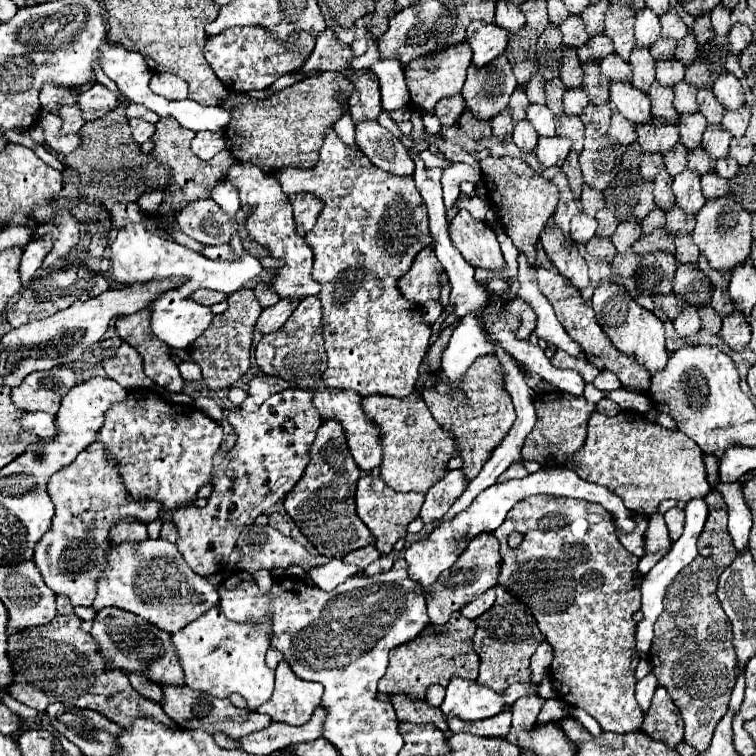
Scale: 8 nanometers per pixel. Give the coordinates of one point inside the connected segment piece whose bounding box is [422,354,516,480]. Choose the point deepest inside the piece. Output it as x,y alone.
480,424

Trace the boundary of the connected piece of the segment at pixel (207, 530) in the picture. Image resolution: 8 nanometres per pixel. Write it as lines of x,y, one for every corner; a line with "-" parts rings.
288,388
284,392
272,394
256,412
232,412
228,420
236,432
236,448
232,452
228,472
214,484
214,490
206,508
188,504
174,512
174,526
178,528
176,546
180,554
184,556
184,560
188,562
188,566
200,576
208,576
218,570
224,570
242,528
252,524
256,516
264,514
270,506
274,506
280,498
284,498
294,488
294,484
300,480
310,460
308,456
310,444
314,442
316,430
322,424
320,414
312,406
312,390
300,390
300,388

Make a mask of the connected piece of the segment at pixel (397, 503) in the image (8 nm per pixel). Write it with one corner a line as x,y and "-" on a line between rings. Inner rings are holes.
368,474
368,476
364,476
364,478
358,480
358,488
356,488
356,512
358,512
360,520
372,532
374,546
376,546
376,550
380,550
380,554
390,554
392,546
400,538
406,536
406,528
418,516
422,502
424,502
424,494
416,494
416,492
400,494
400,492
394,492
378,476
370,476

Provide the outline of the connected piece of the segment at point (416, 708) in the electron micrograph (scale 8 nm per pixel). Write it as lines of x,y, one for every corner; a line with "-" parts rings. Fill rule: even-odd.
394,694
392,696
392,704
394,704
398,720
408,720
408,722
416,722
416,724
430,722
436,728
440,728
446,736
452,734
452,732
448,732
446,716
438,708
430,708
424,700
412,700
412,698

